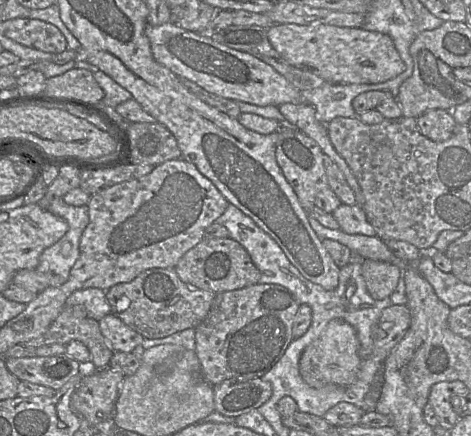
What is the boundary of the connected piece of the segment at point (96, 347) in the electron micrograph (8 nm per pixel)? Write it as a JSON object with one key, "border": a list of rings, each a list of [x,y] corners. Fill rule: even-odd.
{"border":[[[82,305],[64,306],[58,317],[41,336],[21,344],[25,347],[39,348],[53,343],[66,345],[73,340],[82,342],[90,351],[91,370],[104,370],[110,367],[115,351],[104,338],[99,321],[89,318]]]}

